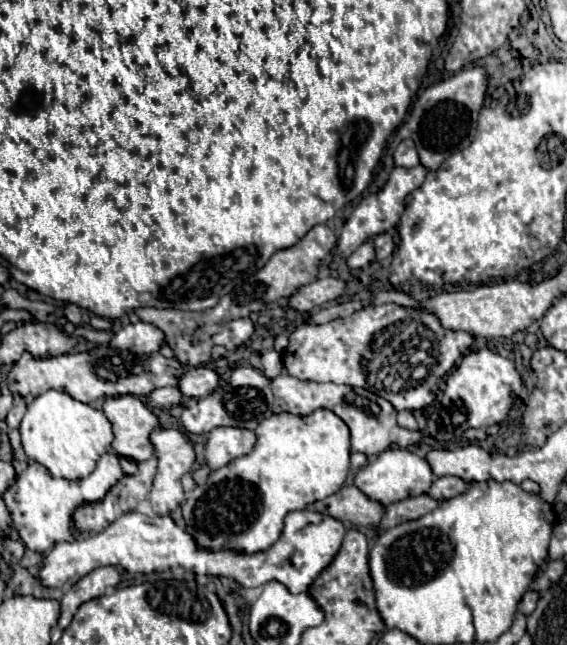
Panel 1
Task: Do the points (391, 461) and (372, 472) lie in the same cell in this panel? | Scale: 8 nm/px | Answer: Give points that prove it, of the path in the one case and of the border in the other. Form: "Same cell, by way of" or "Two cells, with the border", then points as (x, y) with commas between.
Same cell, by way of (381, 467)

